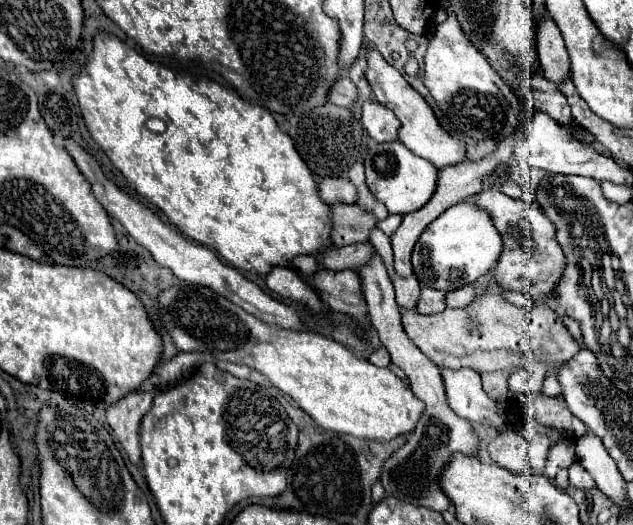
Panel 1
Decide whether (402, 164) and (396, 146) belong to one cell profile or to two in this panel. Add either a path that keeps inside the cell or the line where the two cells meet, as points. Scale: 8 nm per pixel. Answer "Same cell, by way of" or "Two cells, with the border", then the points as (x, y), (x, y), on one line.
Same cell, by way of (403, 163)

